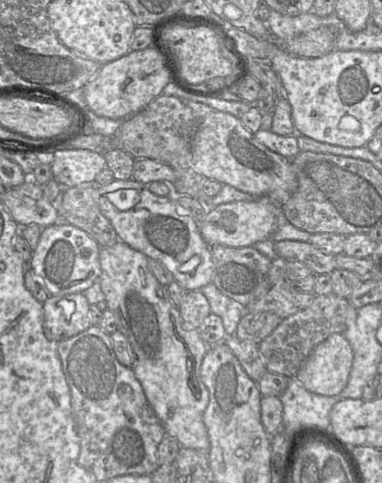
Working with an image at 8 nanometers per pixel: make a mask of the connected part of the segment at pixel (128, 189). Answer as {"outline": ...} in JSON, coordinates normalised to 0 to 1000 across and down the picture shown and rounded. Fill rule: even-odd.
{"outline":[[[346,369],[338,373],[296,373],[280,383],[257,387],[257,422],[264,441],[288,458],[317,501],[374,524],[390,536],[421,542],[453,569],[458,582],[484,600],[521,600],[555,584],[560,545],[552,516],[529,493],[518,462],[495,443],[471,437],[453,404],[408,406],[387,393],[385,383]]]}

